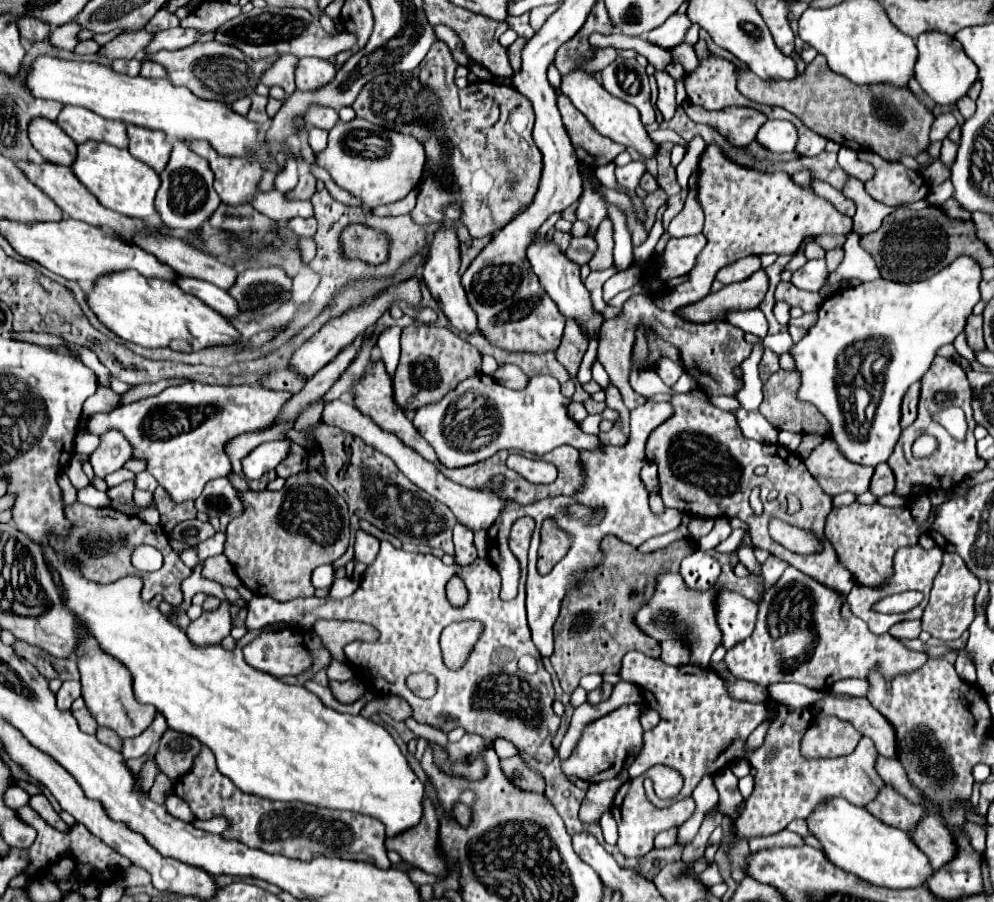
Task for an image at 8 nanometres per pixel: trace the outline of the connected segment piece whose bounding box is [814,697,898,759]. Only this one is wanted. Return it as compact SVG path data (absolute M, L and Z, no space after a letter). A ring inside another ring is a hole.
M826 697L814 705L814 715L836 715L838 719L850 721L862 735L870 737L880 755L886 759L898 759L898 743L896 743L896 729L880 711L876 711L868 699L854 697L854 699L832 699Z

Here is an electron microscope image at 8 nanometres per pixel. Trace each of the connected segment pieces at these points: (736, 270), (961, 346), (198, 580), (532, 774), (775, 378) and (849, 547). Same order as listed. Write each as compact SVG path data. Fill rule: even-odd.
M746 257L746 259L740 259L736 263L732 263L730 267L722 267L718 273L716 273L716 279L724 285L728 283L736 283L736 281L744 281L748 279L752 273L756 273L760 269L760 259L758 257Z
M962 332L960 335L958 335L958 337L955 339L953 345L957 351L957 353L967 359L970 363L975 361L975 355L974 352L972 351L972 349L970 349L970 347L968 347L968 344L966 343L966 335L964 335L965 333Z
M198 563L193 569L192 575L187 579L184 579L182 582L182 586L185 586L185 599L182 601L182 605L180 605L180 607L172 607L172 611L168 613L168 619L170 619L170 621L174 621L180 613L184 613L184 611L192 605L192 598L197 593L203 592L213 595L221 601L226 600L226 596L220 584L202 577L202 568L202 563Z
M520 755L502 759L500 767L502 767L504 775L508 775L508 779L512 779L512 783L516 783L516 787L520 787L522 791L540 793L540 789L546 787L544 777L540 773L536 773Z
M780 369L778 373L770 375L762 385L764 401L760 405L760 413L776 429L786 429L786 431L794 431L794 433L824 433L828 437L828 433L830 433L828 421L812 403L804 403L798 399L798 389L800 389L800 373L798 371Z
M860 505L832 509L826 517L824 537L834 547L840 563L852 573L852 579L864 587L884 587L888 575L892 575L892 561L900 547L912 547L922 533L920 523L912 517L908 507L884 507L884 505Z

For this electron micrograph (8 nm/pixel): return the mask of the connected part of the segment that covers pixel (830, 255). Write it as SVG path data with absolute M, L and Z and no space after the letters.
M838 247L838 249L832 249L826 253L826 263L828 263L828 271L834 271L844 259L844 251Z

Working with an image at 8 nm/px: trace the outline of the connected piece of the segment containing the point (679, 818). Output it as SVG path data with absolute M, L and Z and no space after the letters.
M630 779L626 781L616 797L614 797L614 803L612 803L612 815L618 823L618 849L624 857L644 857L646 853L652 851L652 841L654 837L660 833L660 831L666 831L666 829L672 829L672 827L678 827L682 825L686 819L690 819L696 811L696 805L694 805L694 799L692 797L686 797L682 801L676 801L674 805L666 807L666 809L656 809L644 795L644 787L642 787L642 779Z

